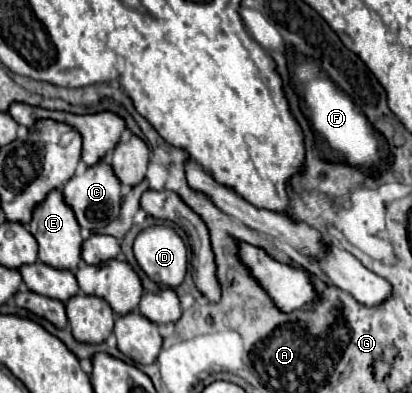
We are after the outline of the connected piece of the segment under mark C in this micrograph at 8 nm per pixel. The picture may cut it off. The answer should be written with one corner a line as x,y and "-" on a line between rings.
99,161
97,165
87,167
85,173
81,173
81,175
73,175
63,185
63,195
65,195
65,201
71,205
79,225
89,231
103,229
113,219
117,219
117,215
121,211
121,181
117,181
111,165
105,161

